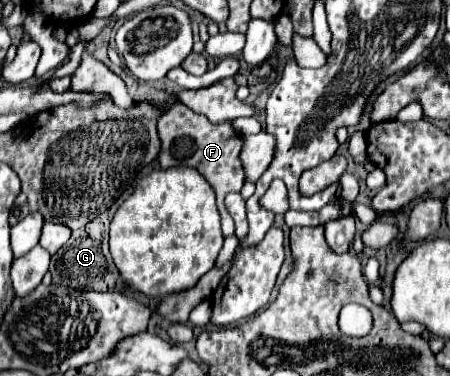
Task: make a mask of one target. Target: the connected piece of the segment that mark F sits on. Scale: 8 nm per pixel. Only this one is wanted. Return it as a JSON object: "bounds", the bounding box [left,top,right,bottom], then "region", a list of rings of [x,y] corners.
{"bounds":[159,101,245,235],"region":[[[175,101],[159,119],[159,137],[161,137],[161,153],[159,153],[159,163],[163,169],[169,167],[193,167],[197,169],[213,187],[217,195],[217,207],[221,215],[221,229],[223,235],[235,235],[235,223],[231,215],[227,213],[223,199],[229,191],[239,191],[245,183],[243,175],[243,165],[239,159],[239,151],[243,145],[241,135],[229,125],[229,123],[219,123],[213,125],[205,115],[193,113],[187,105],[181,101]]]}

